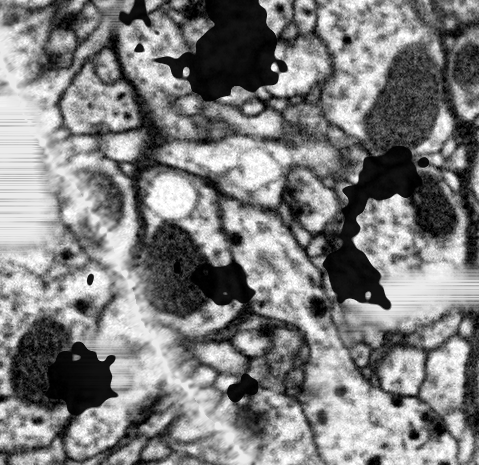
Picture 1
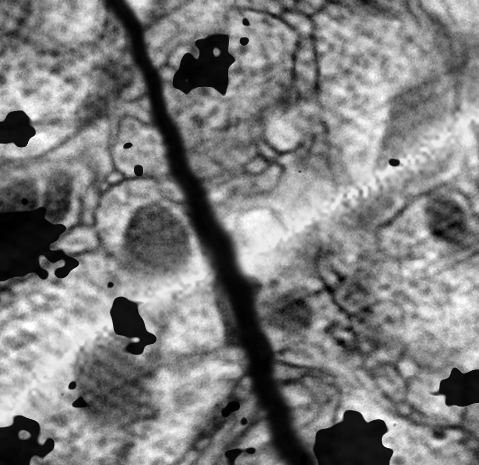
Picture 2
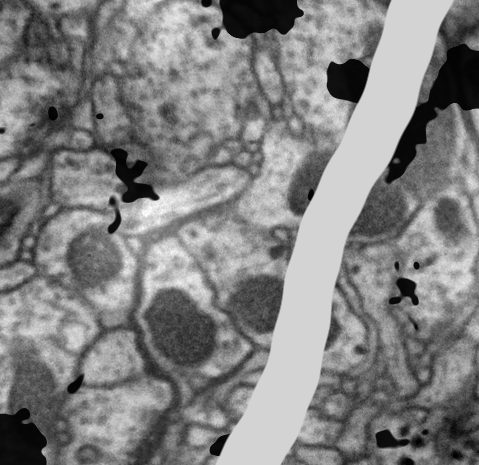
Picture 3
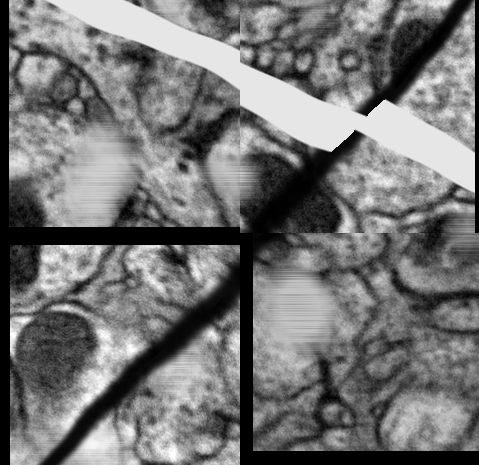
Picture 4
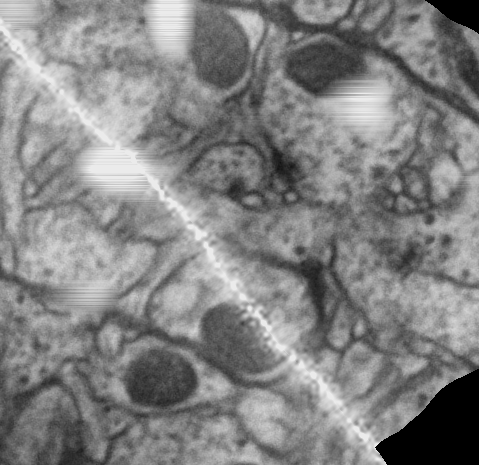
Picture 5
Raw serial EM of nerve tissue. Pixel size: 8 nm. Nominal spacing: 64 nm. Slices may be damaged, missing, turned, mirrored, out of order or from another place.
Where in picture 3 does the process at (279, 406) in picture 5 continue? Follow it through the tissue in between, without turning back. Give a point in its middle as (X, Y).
(114, 358)

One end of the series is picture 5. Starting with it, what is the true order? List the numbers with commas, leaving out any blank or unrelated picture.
5, 4, 1, 2, 3

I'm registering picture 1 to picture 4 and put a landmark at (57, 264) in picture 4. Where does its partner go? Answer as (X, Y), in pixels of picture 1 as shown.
(393, 203)

